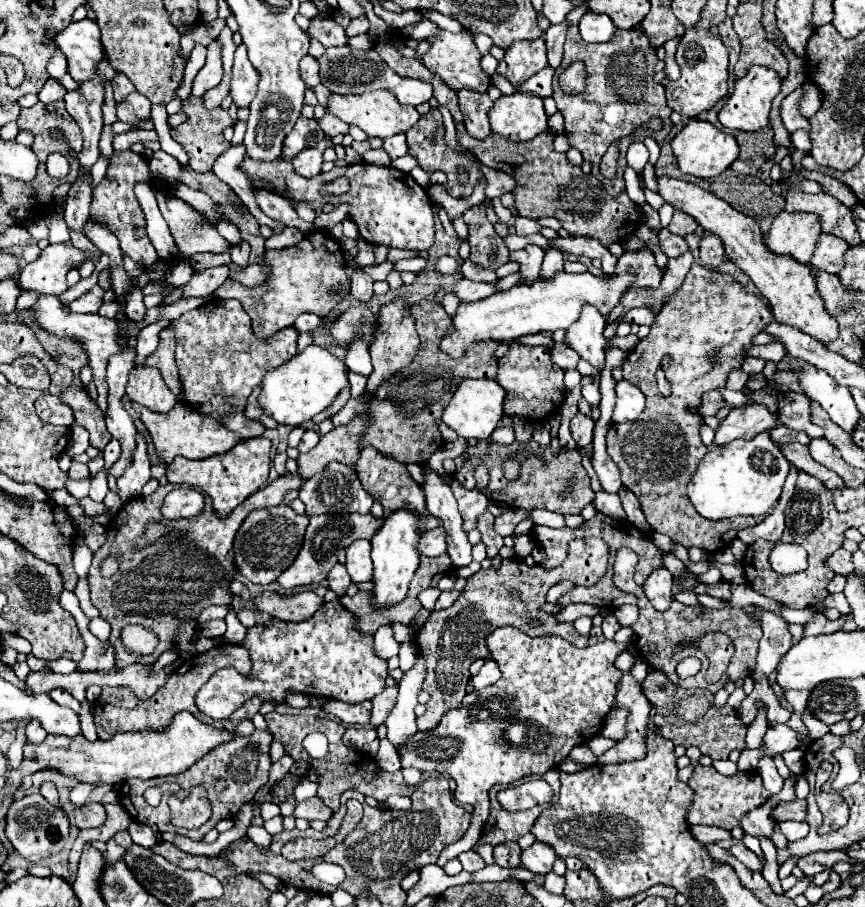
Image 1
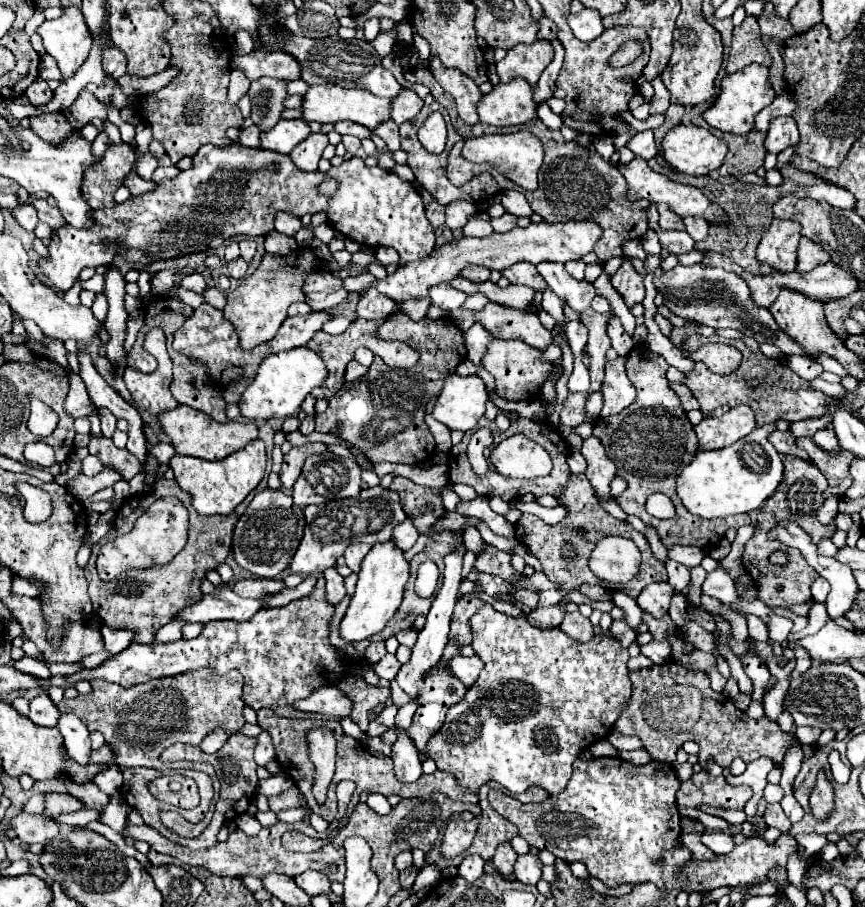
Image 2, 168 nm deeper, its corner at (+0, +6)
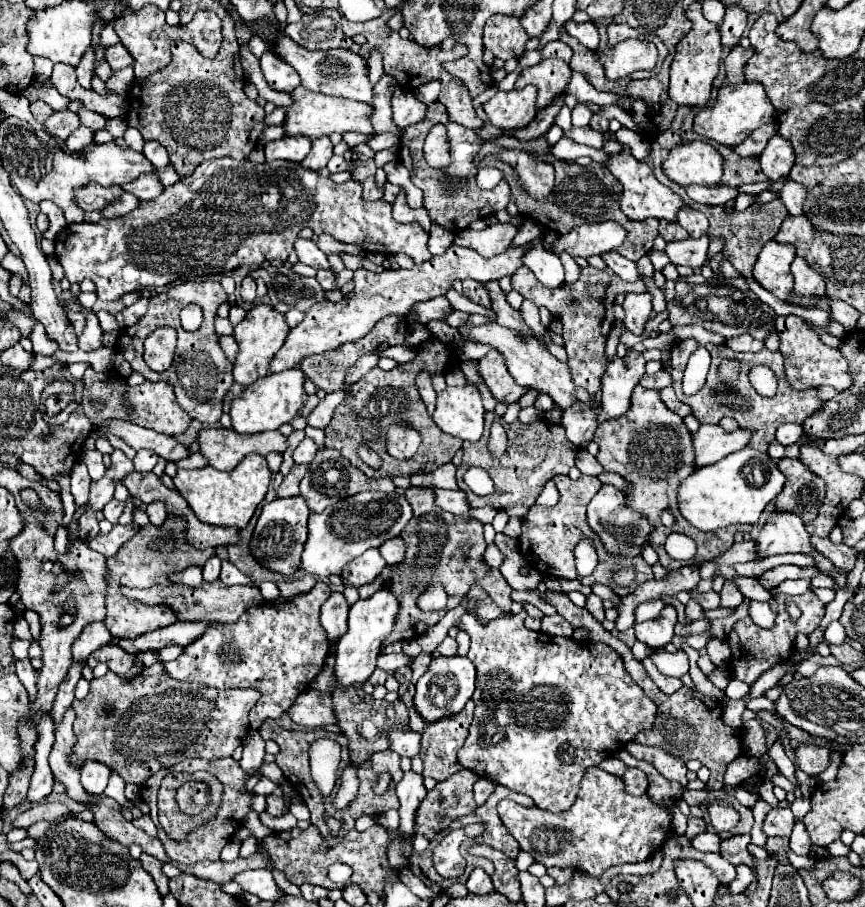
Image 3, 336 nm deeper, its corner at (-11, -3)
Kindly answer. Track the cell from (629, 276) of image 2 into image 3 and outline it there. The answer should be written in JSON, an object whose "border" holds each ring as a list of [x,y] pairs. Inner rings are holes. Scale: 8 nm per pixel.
{"border":[[[628,293],[624,299],[624,323],[634,335],[642,335],[642,329],[652,313],[652,295],[650,293]]]}

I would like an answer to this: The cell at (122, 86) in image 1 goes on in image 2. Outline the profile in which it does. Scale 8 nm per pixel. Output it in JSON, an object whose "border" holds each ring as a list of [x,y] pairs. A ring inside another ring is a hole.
{"border":[[[109,46],[109,48],[103,50],[103,70],[105,70],[105,74],[109,74],[117,80],[125,74],[125,66],[127,66],[125,54],[117,46]]]}

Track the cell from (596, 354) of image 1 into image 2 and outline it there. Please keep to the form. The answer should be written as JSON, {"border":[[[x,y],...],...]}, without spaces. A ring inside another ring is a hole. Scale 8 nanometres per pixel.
{"border":[[[541,262],[537,264],[537,272],[543,276],[543,280],[549,284],[549,288],[561,298],[565,300],[569,306],[573,306],[573,310],[581,312],[583,308],[591,306],[591,300],[595,298],[595,288],[593,284],[585,282],[585,280],[575,280],[571,278],[563,264],[559,262]]]}

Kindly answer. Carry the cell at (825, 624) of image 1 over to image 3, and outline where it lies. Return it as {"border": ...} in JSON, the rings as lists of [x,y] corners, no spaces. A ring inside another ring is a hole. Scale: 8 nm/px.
{"border":[[[752,601],[752,605],[750,605],[750,617],[752,617],[752,621],[756,625],[760,625],[764,629],[772,629],[774,627],[774,613],[770,611],[768,603]]]}

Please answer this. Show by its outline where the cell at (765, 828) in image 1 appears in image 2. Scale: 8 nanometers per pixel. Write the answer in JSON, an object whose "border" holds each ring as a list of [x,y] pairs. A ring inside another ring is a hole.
{"border":[[[701,806],[699,810],[705,812],[705,814],[711,814],[711,816],[723,818],[723,820],[729,822],[729,824],[741,824],[741,822],[747,820],[747,816],[745,816],[743,810],[741,810],[741,812],[739,812],[739,810],[719,810],[719,808],[711,808],[711,806]]]}

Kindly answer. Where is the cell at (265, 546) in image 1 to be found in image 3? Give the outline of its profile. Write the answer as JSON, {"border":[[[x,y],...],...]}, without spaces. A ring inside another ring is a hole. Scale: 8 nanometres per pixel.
{"border":[[[286,497],[266,503],[250,539],[252,557],[268,571],[292,577],[300,569],[300,557],[308,539],[308,515],[310,509],[302,497]]]}

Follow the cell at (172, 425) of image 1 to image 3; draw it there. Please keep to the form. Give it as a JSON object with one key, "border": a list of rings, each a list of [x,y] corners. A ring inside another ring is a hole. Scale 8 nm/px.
{"border":[[[206,427],[196,437],[200,453],[208,465],[220,471],[232,471],[248,453],[268,455],[270,451],[284,451],[286,437],[280,431],[264,431],[258,435],[238,435],[234,429]]]}

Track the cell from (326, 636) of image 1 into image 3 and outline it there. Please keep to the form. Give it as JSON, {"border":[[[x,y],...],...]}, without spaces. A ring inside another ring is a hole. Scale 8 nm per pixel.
{"border":[[[318,581],[312,591],[292,597],[278,607],[264,603],[246,611],[232,625],[216,625],[190,643],[182,657],[164,663],[164,673],[172,679],[194,681],[216,689],[252,687],[260,691],[262,697],[250,715],[250,727],[258,729],[266,719],[278,719],[286,713],[302,689],[322,671],[328,643],[326,635],[322,635],[318,615],[330,593],[330,585]]]}

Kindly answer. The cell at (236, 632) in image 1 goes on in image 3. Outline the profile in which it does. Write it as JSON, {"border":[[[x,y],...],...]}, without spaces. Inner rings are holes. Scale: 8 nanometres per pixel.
{"border":[[[188,567],[178,577],[174,575],[174,581],[188,585],[188,587],[200,587],[202,585],[202,569],[200,567]]]}

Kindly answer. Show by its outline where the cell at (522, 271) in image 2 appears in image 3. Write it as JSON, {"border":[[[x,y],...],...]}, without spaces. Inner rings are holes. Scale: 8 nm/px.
{"border":[[[592,266],[582,267],[582,275],[574,285],[562,285],[558,289],[548,289],[542,283],[538,283],[538,279],[534,277],[534,273],[528,267],[520,267],[514,275],[512,275],[512,287],[524,297],[534,301],[536,305],[544,305],[552,311],[552,315],[556,319],[562,321],[564,325],[564,347],[568,351],[568,367],[572,373],[572,379],[578,387],[584,387],[590,395],[594,395],[598,391],[598,379],[602,377],[602,371],[606,369],[606,357],[604,357],[604,345],[608,339],[608,333],[614,325],[614,299],[618,293],[642,293],[646,291],[646,287],[642,285],[642,281],[636,283],[626,283],[622,279],[618,279],[618,275],[614,275],[610,269],[608,271],[600,271]],[[570,299],[576,299],[578,305],[576,309],[572,309],[568,305]]]}

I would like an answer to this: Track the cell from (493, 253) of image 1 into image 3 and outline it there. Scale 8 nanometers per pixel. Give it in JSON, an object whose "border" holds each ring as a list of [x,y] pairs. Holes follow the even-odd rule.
{"border":[[[462,281],[464,285],[464,295],[476,303],[482,303],[484,307],[490,307],[490,297],[486,295],[486,287],[484,283],[478,283],[478,281]]]}

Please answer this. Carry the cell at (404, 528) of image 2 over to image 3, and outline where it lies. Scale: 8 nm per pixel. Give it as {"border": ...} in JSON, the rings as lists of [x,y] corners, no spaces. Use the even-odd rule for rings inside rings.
{"border":[[[402,537],[388,539],[388,541],[380,547],[380,553],[382,553],[382,557],[386,559],[388,565],[400,563],[400,561],[406,557],[406,543],[402,543]]]}

